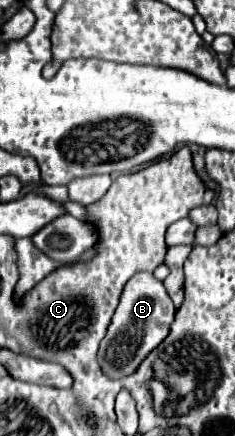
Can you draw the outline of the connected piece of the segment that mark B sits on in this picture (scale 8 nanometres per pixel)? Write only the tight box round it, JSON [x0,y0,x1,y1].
[99,271,175,379]

